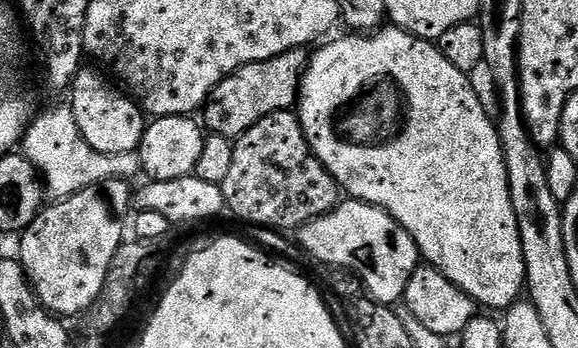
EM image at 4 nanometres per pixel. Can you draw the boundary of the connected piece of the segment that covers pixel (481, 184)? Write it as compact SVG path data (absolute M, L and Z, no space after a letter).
M393 25L383 26L373 33L346 33L343 39L333 39L323 42L317 48L319 51L309 56L306 72L302 75L302 85L298 88L296 114L298 120L302 122L306 140L314 150L314 156L325 165L328 173L332 173L339 188L349 198L370 203L389 213L410 234L412 241L418 246L419 256L429 266L444 273L444 277L448 277L452 285L468 293L468 297L472 297L475 304L482 306L483 303L486 307L505 309L519 302L526 286L526 266L524 249L520 245L520 229L516 221L516 213L512 209L506 158L498 136L498 124L492 115L490 119L481 97L474 92L474 87L470 84L471 76L449 63L444 58L444 53L440 53L431 40L418 39L415 35L409 35L407 31L402 31Z

